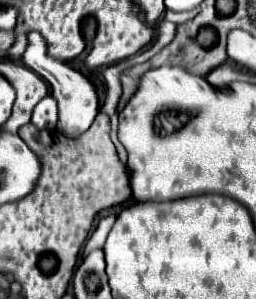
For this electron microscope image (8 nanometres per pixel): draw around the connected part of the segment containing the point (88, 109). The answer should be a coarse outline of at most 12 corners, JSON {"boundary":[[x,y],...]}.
{"boundary":[[28,33],[22,63],[46,79],[58,101],[58,125],[80,137],[98,113],[94,85],[46,55]]}

